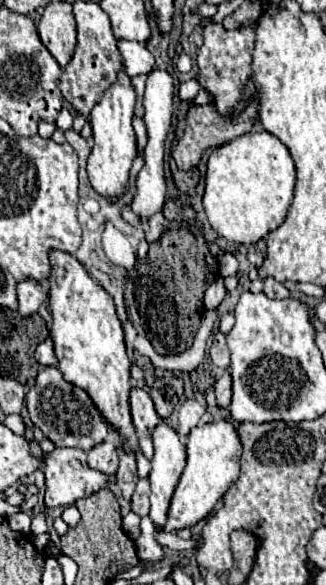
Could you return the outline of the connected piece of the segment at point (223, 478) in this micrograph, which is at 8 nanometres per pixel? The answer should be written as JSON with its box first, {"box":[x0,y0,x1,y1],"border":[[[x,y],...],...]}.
{"box":[162,421,242,531],"border":[[[212,421],[202,427],[194,427],[188,435],[186,443],[186,469],[180,477],[180,483],[174,491],[168,521],[162,527],[164,531],[178,531],[184,527],[192,527],[202,521],[222,499],[222,495],[236,483],[240,475],[240,455],[242,443],[238,431],[230,421]]]}

